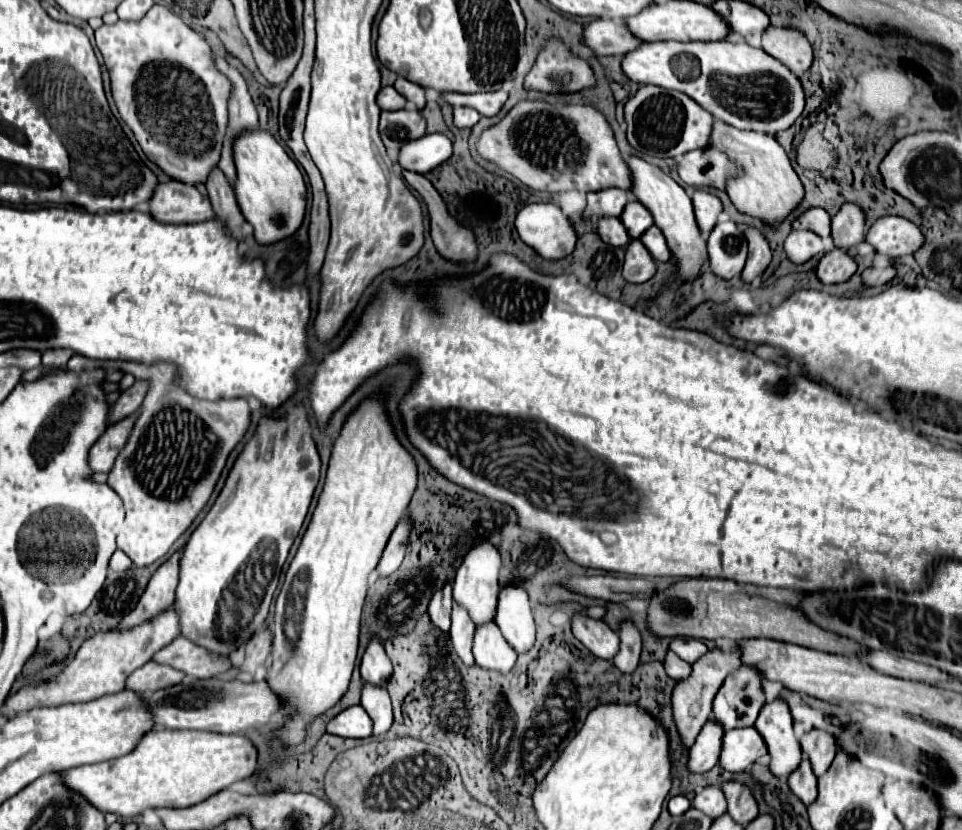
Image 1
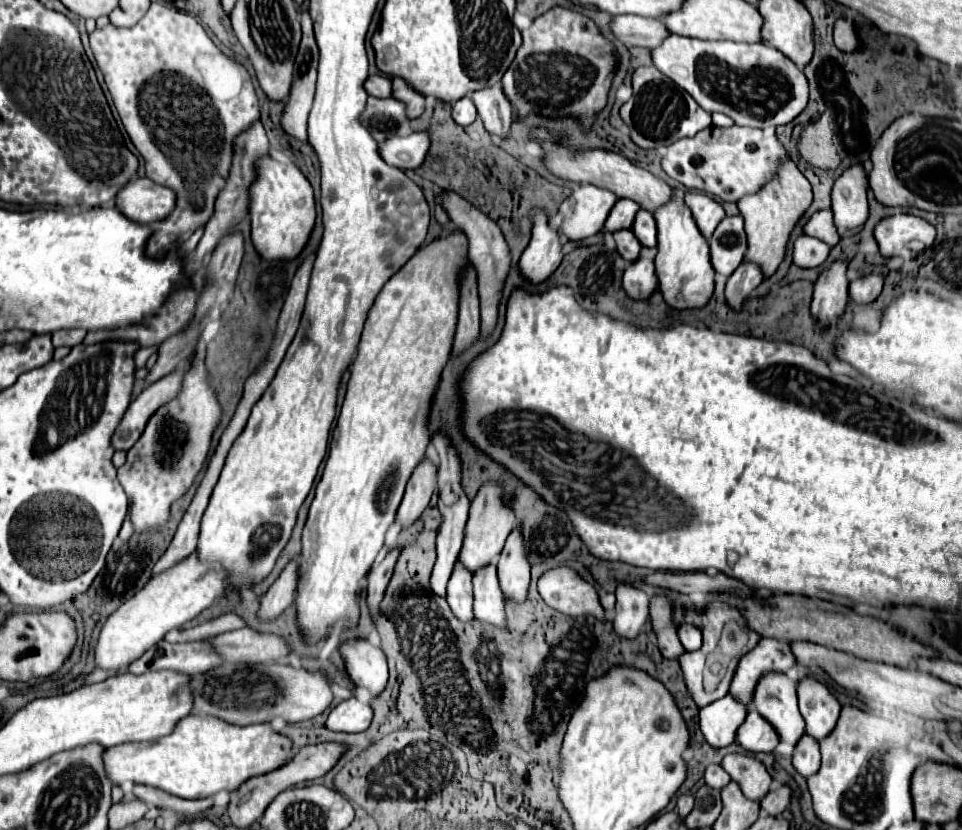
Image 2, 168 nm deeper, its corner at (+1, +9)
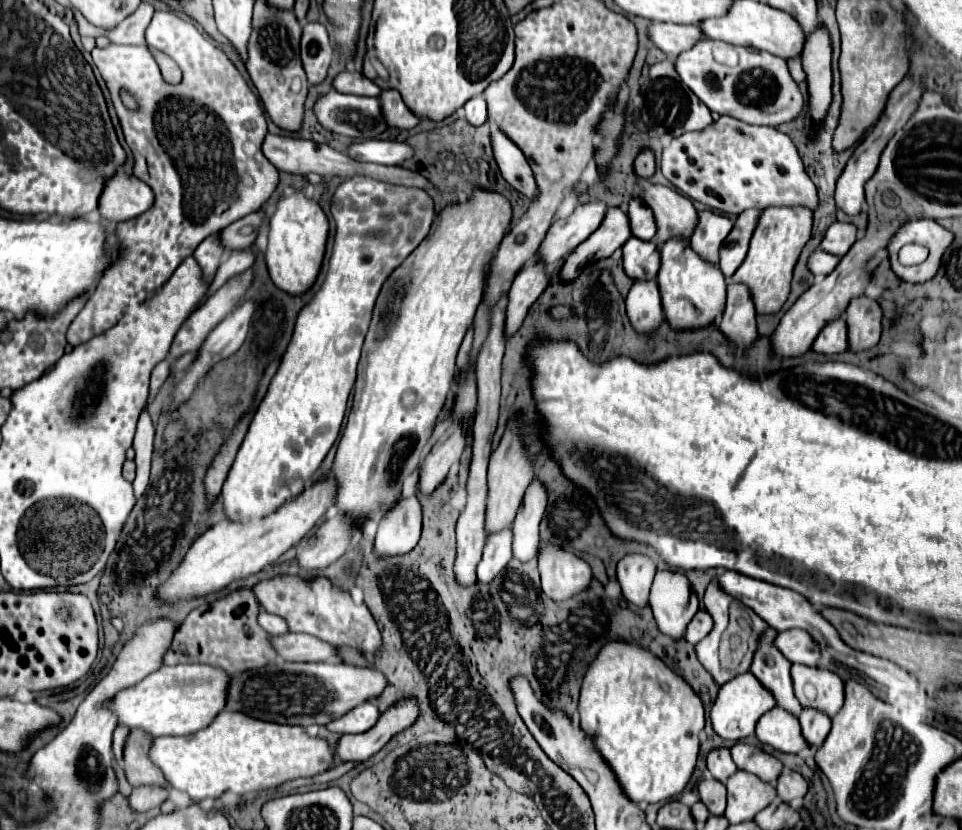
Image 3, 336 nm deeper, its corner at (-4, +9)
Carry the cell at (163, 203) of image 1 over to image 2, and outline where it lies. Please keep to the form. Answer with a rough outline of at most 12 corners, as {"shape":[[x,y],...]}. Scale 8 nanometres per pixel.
{"shape":[[133,178],[115,204],[149,226],[175,208],[175,194],[149,178]]}

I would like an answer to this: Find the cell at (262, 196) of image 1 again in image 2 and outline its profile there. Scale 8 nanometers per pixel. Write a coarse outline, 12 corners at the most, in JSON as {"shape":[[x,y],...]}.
{"shape":[[265,156],[251,186],[263,260],[295,260],[315,226],[313,188]]}

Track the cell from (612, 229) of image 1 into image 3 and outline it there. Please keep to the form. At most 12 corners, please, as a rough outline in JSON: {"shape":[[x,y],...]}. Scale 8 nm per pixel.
{"shape":[[632,236],[622,246],[624,270],[656,278],[658,246]]}

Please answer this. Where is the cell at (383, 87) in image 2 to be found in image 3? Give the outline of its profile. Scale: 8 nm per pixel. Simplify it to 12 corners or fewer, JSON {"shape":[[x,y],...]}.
{"shape":[[344,70],[334,88],[346,94],[380,96],[382,88],[362,72]]}

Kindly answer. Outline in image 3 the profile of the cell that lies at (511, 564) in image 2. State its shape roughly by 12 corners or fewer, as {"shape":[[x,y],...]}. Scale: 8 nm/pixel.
{"shape":[[532,482],[512,526],[512,552],[520,562],[538,554],[538,524],[546,490]]}

